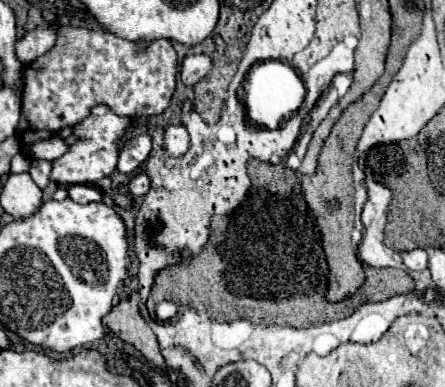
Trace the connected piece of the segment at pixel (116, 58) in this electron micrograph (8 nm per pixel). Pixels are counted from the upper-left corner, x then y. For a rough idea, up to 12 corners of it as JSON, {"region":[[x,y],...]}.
{"region":[[78,26],[24,66],[20,152],[94,106],[162,114],[178,54]]}

